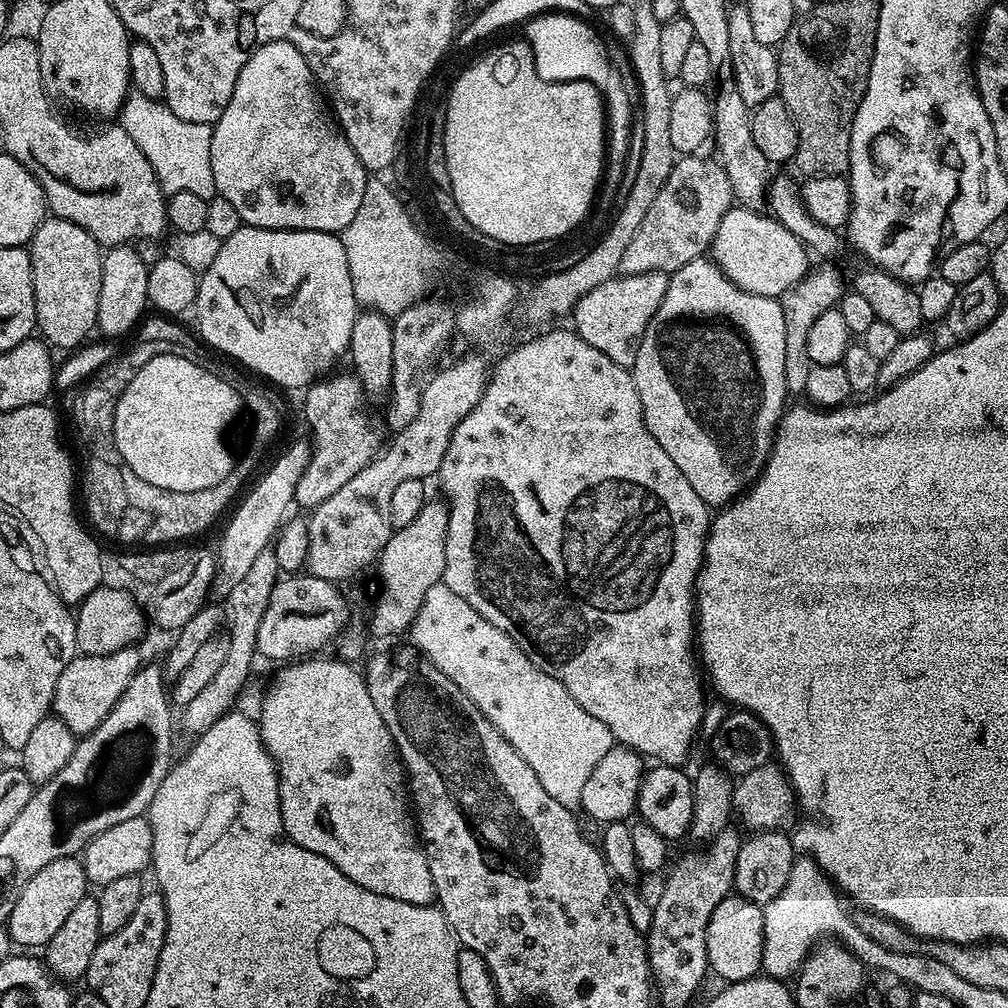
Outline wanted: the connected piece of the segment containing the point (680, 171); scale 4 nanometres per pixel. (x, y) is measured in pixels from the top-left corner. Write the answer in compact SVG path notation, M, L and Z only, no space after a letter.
M704 154L680 156L676 161L674 170L670 170L670 178L666 178L666 186L658 190L654 203L634 233L634 239L626 251L622 253L620 272L626 276L634 274L650 274L651 272L674 273L686 262L694 262L701 259L711 249L712 239L718 230L718 222L734 206L732 191L730 190L730 178L726 178L726 170L721 166L719 159L707 160Z

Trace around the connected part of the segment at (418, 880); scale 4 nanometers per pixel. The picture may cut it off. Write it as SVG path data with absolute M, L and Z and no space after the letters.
M304 658L299 662L289 663L276 676L276 685L264 696L260 704L260 741L264 748L276 761L276 770L280 773L280 809L282 810L282 822L284 823L284 835L298 846L310 850L314 854L322 854L350 882L358 882L366 890L374 894L382 894L386 898L398 898L398 902L410 902L414 906L432 904L436 898L434 878L430 878L430 866L423 847L418 843L418 828L414 823L413 813L410 811L410 792L406 787L406 773L404 765L400 763L400 754L396 751L396 744L392 741L390 730L386 730L386 722L382 722L382 714L374 706L374 698L370 698L365 677L349 661L339 658L333 660L312 660L316 658Z

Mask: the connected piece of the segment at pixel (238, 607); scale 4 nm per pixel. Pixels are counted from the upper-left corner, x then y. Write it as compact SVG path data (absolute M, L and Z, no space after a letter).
M269 550L258 554L250 565L249 572L230 590L226 598L226 632L228 637L228 649L226 659L214 674L214 679L203 688L199 694L183 705L184 724L192 731L192 734L205 732L214 722L228 715L237 707L236 699L240 691L248 684L248 675L252 672L252 663L258 660L256 643L258 642L258 625L262 623L262 614L266 614L266 606L270 606L270 594L274 590L277 580L281 579L280 563L275 551Z

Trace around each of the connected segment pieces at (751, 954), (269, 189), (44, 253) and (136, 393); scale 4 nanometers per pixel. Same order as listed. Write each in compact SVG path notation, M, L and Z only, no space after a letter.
M729 894L714 910L706 930L706 954L711 975L721 976L724 982L749 980L761 971L764 945L764 909L761 905Z
M272 40L266 46L252 52L251 58L242 66L238 74L238 82L234 86L234 94L230 94L230 102L226 102L226 110L222 110L222 118L212 125L210 138L210 170L214 170L216 191L226 202L230 202L238 209L241 221L249 228L273 228L283 232L297 232L310 230L311 232L331 232L339 234L354 218L358 205L362 202L362 194L366 194L366 182L370 179L367 168L362 166L358 154L350 146L350 142L340 131L339 123L330 111L330 104L322 95L316 77L312 74L312 67L306 62L304 55L296 49L292 40Z
M49 215L34 230L27 249L39 335L53 349L80 348L96 328L98 294L102 294L104 273L102 245L89 232L82 230L82 226L61 216Z
M170 351L150 358L150 362L134 374L130 386L122 390L114 410L113 438L123 467L137 481L140 479L141 485L162 486L162 490L179 492L206 490L228 472L228 456L224 456L224 448L220 448L220 428L224 428L224 420L228 420L234 410L241 410L242 396L222 377L207 372L202 365L184 356L176 355L175 351Z

